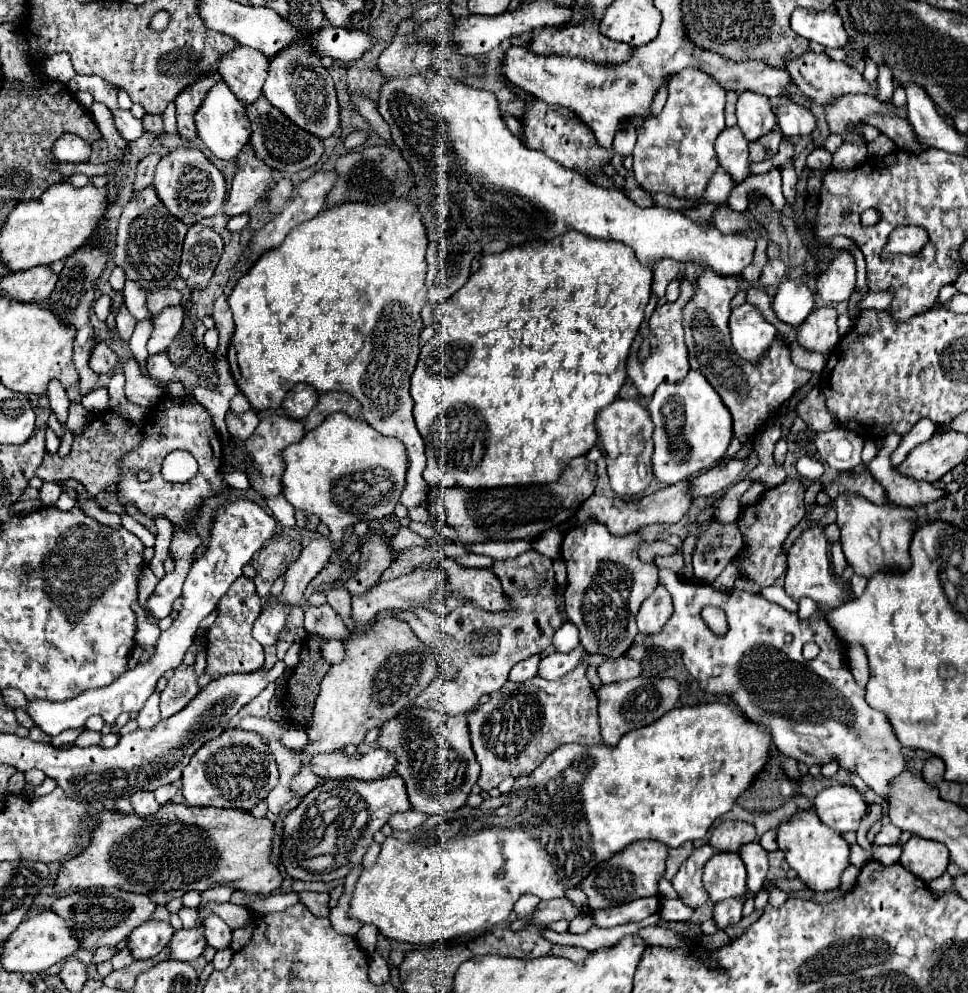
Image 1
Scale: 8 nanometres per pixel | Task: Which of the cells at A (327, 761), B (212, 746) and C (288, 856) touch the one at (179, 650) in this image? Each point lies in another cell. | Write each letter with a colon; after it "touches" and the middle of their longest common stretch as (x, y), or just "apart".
A: apart
B: apart
C: apart

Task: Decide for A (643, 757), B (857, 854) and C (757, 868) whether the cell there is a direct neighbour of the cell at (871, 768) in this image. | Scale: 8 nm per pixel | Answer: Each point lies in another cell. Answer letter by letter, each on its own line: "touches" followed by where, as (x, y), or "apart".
A: touches (753, 721)
B: apart
C: apart

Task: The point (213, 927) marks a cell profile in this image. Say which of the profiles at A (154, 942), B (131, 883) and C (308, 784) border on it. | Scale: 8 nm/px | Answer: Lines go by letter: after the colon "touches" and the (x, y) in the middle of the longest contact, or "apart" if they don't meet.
A: apart
B: apart
C: apart

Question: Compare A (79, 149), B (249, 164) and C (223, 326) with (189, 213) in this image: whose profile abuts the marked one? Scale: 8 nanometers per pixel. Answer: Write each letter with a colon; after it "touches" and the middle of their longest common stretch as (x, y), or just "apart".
A: apart
B: touches (223, 203)
C: apart

